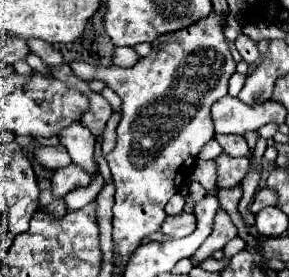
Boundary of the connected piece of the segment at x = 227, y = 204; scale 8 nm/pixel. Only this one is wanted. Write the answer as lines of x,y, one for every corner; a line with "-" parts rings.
240,186
228,188
228,190
218,190
220,206
230,214
232,222
234,222
236,228
238,228
238,236
246,240
246,238
248,238
248,230
246,230
246,226
244,226
244,220
242,220
240,214
238,214
238,200
240,200
240,196
242,196
242,188
240,188

